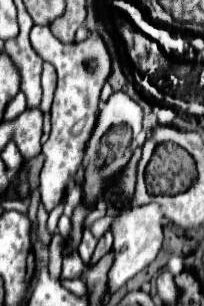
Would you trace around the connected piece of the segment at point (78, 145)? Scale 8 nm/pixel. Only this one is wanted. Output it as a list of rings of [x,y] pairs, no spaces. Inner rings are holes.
[[[40,25],[32,27],[30,45],[44,61],[50,61],[56,67],[56,75],[58,75],[58,87],[54,91],[54,103],[52,103],[52,133],[42,147],[46,161],[40,171],[42,205],[46,211],[52,211],[62,199],[68,187],[70,175],[76,177],[78,169],[82,167],[86,141],[92,133],[98,107],[100,107],[100,89],[110,75],[110,55],[104,41],[96,33],[92,33],[82,43],[64,45],[50,35],[48,27],[40,27]]]

